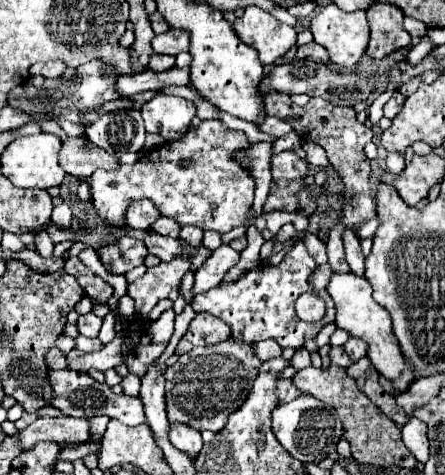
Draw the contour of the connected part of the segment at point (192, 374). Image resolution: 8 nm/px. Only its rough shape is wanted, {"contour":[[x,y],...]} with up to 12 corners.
{"contour":[[234,339],[164,375],[168,419],[220,431],[260,363]]}

